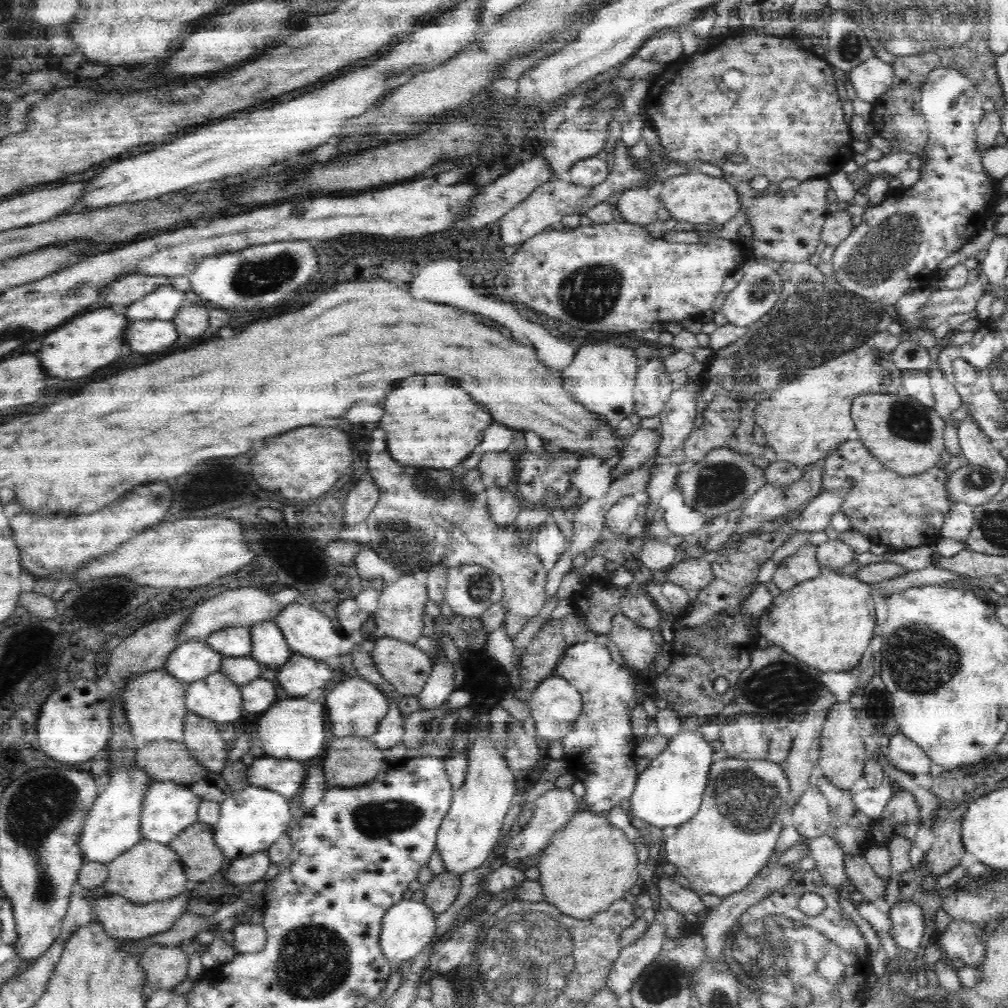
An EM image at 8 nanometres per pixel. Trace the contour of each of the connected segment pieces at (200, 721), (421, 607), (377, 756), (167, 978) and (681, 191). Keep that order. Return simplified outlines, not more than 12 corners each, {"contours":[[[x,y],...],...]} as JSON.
{"contours":[[[192,712],[184,744],[209,773],[222,773],[229,746],[216,722]],[[416,574],[382,588],[371,624],[414,645],[426,583]],[[370,738],[328,740],[328,786],[364,785],[388,770]],[[153,944],[138,958],[144,995],[172,990],[187,978],[180,946]],[[675,172],[658,198],[677,222],[724,225],[739,214],[723,177]]]}

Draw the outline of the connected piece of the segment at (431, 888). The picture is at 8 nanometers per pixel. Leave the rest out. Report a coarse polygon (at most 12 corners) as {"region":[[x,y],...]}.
{"region":[[445,870],[423,889],[424,903],[437,916],[460,892],[460,877]]}

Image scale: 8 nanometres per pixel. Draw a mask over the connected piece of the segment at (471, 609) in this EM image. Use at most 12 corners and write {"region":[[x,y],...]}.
{"region":[[485,566],[448,569],[444,600],[464,618],[501,602],[501,578]]}

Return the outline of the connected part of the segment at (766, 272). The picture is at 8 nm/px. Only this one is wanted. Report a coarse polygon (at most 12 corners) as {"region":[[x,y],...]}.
{"region":[[748,259],[743,278],[716,309],[747,327],[776,306],[776,262]]}

